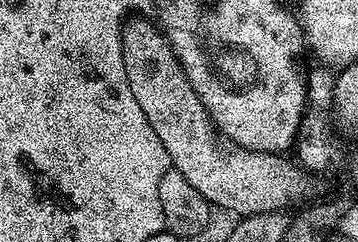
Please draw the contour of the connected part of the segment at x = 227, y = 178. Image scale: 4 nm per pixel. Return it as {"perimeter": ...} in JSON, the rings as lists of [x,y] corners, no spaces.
{"perimeter":[[[130,17],[122,24],[122,68],[128,81],[128,89],[132,89],[132,97],[136,97],[136,105],[140,105],[144,117],[148,117],[148,125],[152,125],[152,133],[160,137],[160,145],[170,158],[173,170],[180,172],[210,202],[211,208],[223,207],[226,211],[235,211],[238,217],[268,214],[269,211],[285,212],[289,203],[301,204],[310,189],[311,176],[297,162],[289,163],[282,153],[268,151],[249,151],[237,147],[230,140],[222,138],[217,127],[211,121],[206,106],[196,97],[180,61],[170,43],[157,26],[154,27],[146,17]]]}

